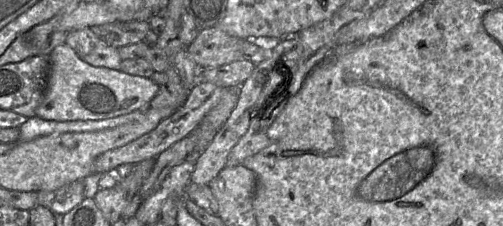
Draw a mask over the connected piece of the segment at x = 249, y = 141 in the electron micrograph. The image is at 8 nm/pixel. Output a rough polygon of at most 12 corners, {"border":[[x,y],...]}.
{"border":[[259,112],[231,150],[227,167],[266,148],[273,119]]}

